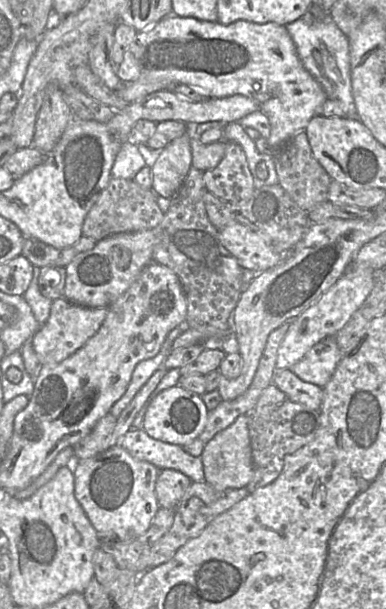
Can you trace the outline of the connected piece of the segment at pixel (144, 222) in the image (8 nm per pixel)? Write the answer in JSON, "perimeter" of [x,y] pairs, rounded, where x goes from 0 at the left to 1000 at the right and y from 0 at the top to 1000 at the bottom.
{"perimeter":[[[290,292],[223,351],[212,386],[256,396],[306,383],[399,376],[425,356],[407,322],[394,310],[365,307],[345,294]]]}

